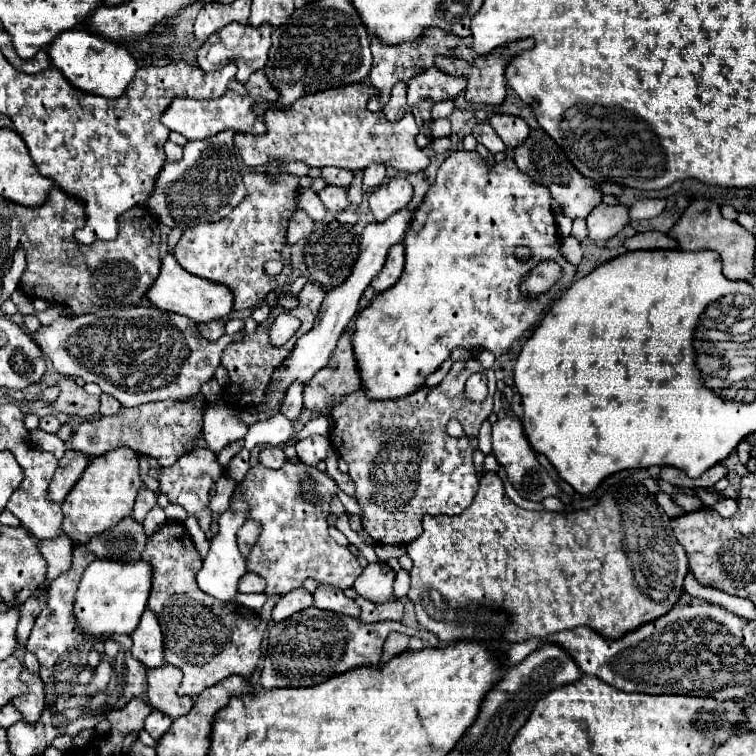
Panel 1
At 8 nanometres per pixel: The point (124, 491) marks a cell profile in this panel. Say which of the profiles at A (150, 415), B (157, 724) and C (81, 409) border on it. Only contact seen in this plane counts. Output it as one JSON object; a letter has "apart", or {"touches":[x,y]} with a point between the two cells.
{"A":{"touches":[117,448]},"B":"apart","C":"apart"}

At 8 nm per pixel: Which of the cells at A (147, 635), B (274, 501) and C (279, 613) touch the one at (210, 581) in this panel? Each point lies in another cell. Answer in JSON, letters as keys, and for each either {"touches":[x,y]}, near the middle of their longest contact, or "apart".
{"A":"apart","B":{"touches":[247,504]},"C":"apart"}

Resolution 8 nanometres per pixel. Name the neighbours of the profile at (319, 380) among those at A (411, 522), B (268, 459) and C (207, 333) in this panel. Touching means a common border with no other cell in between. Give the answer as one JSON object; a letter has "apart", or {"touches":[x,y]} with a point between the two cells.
{"A":{"touches":[343,398]},"B":"apart","C":"apart"}

